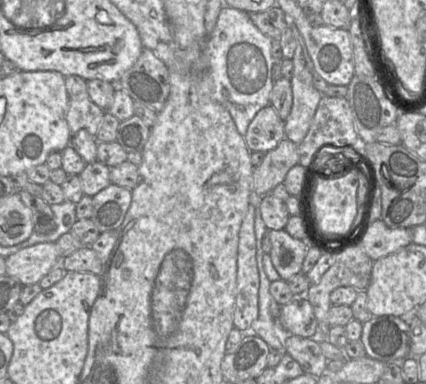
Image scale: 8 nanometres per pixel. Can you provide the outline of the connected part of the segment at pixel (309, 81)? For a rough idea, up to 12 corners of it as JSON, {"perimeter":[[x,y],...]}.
{"perimeter":[[302,35],[295,40],[293,104],[284,121],[286,138],[300,144],[323,94]]}

